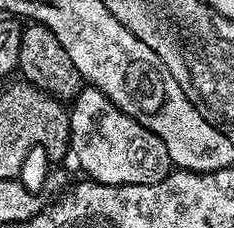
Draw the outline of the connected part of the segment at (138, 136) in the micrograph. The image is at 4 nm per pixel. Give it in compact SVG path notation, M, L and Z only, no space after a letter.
M84 87L69 108L69 145L86 175L98 184L156 184L173 170L169 150L157 134L120 112L101 90Z

